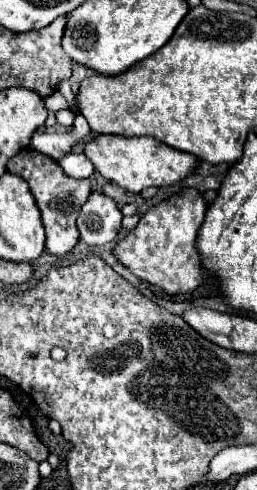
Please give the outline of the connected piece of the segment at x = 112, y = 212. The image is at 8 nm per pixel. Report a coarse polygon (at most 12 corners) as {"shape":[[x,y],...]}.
{"shape":[[91,194],[77,228],[89,246],[121,232],[121,210],[105,194]]}

